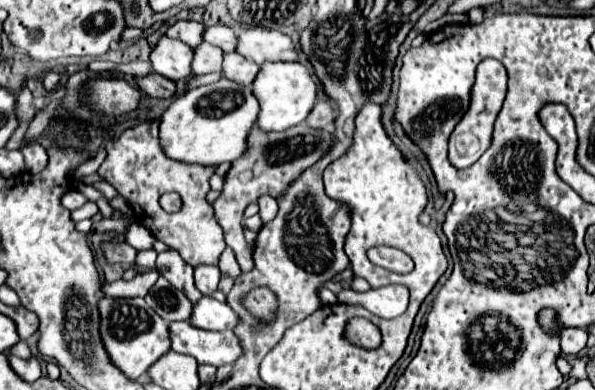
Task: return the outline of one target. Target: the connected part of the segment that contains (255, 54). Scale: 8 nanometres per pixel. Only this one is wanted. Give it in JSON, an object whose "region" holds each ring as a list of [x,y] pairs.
{"region":[[[246,29],[238,35],[238,53],[258,65],[264,61],[298,61],[292,39],[276,29]]]}

